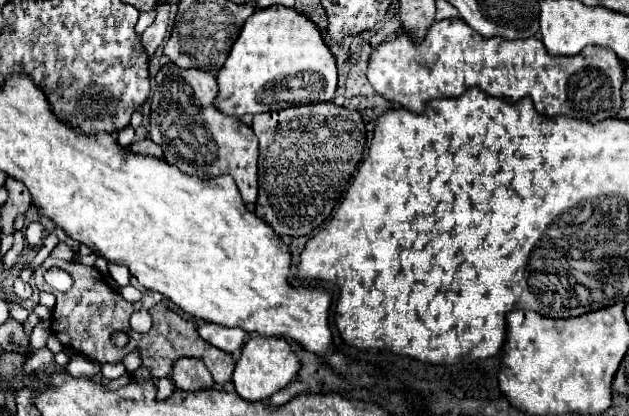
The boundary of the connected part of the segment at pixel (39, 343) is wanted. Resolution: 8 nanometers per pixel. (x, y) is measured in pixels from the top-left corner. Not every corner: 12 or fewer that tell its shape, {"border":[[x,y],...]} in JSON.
{"border":[[38,322],[32,330],[26,358],[46,346],[50,336],[48,322]]}

